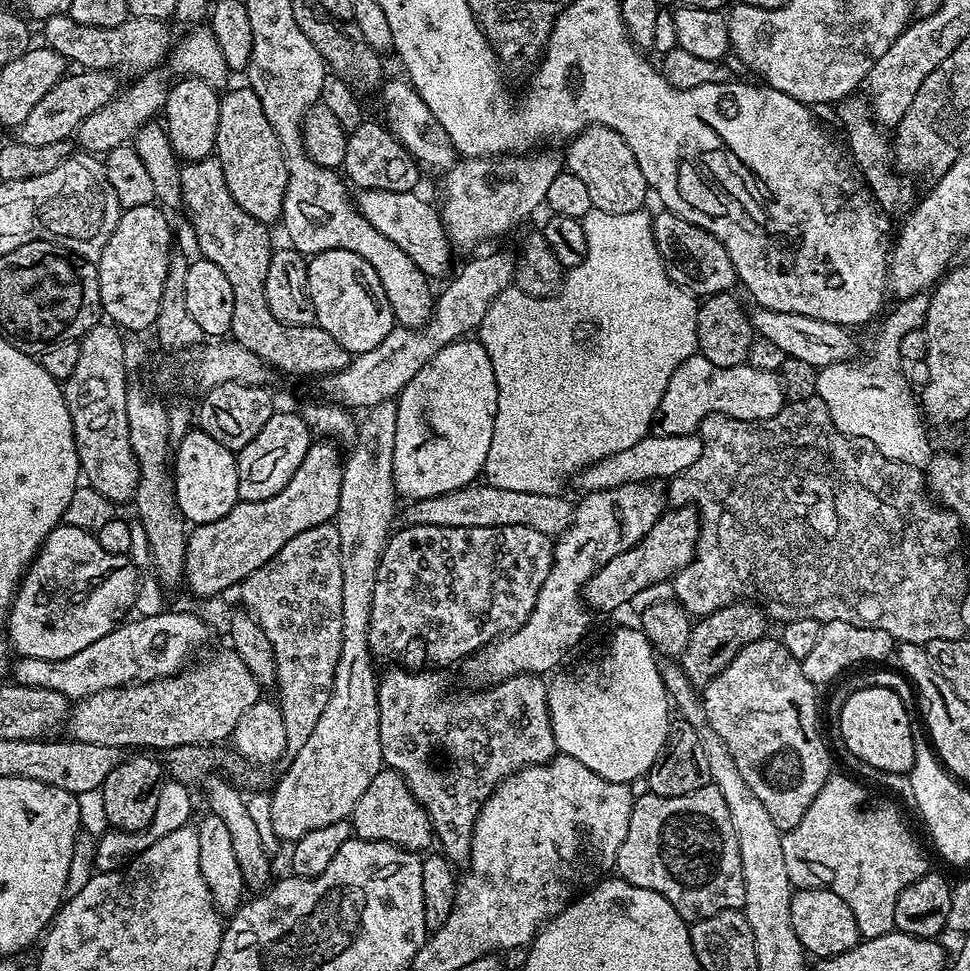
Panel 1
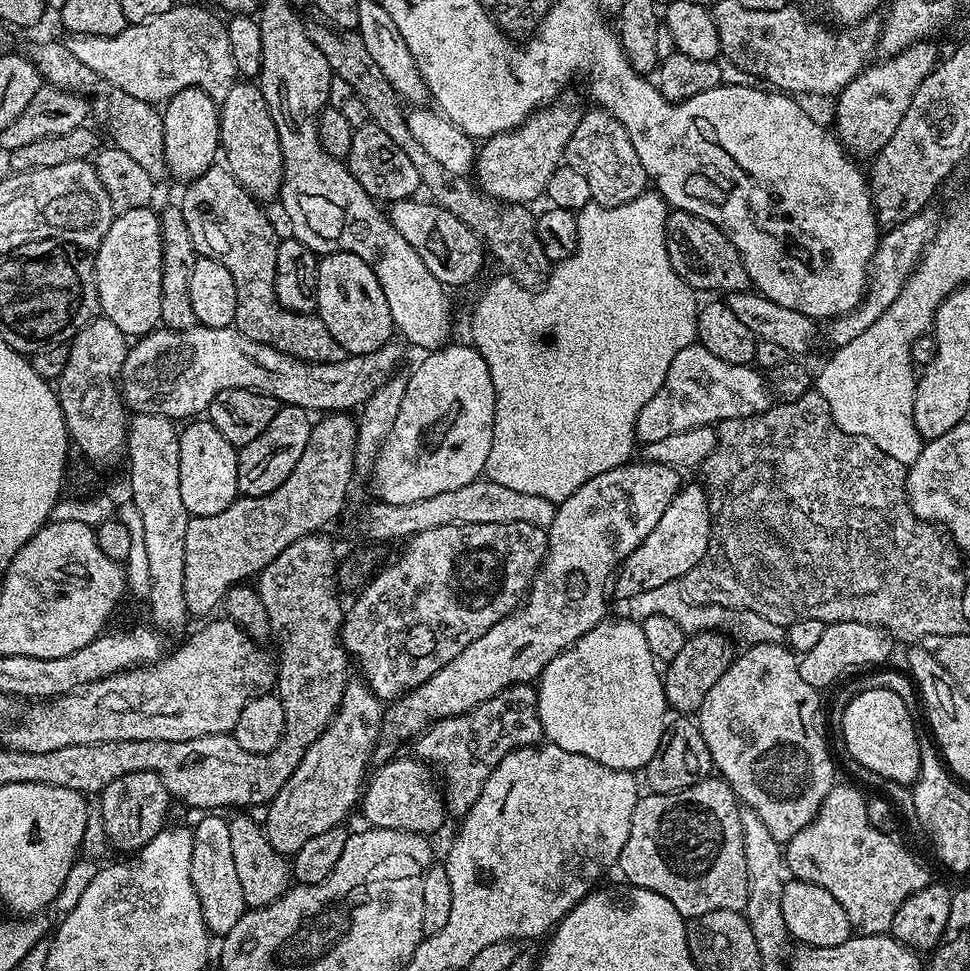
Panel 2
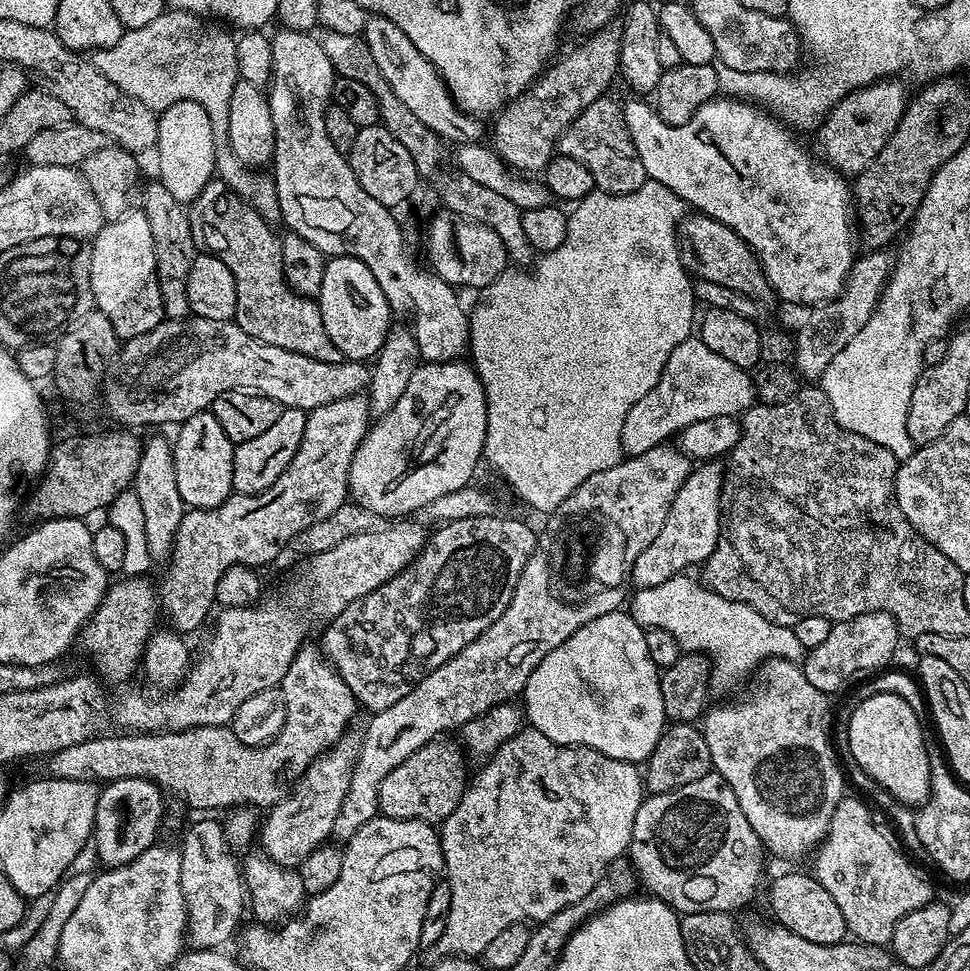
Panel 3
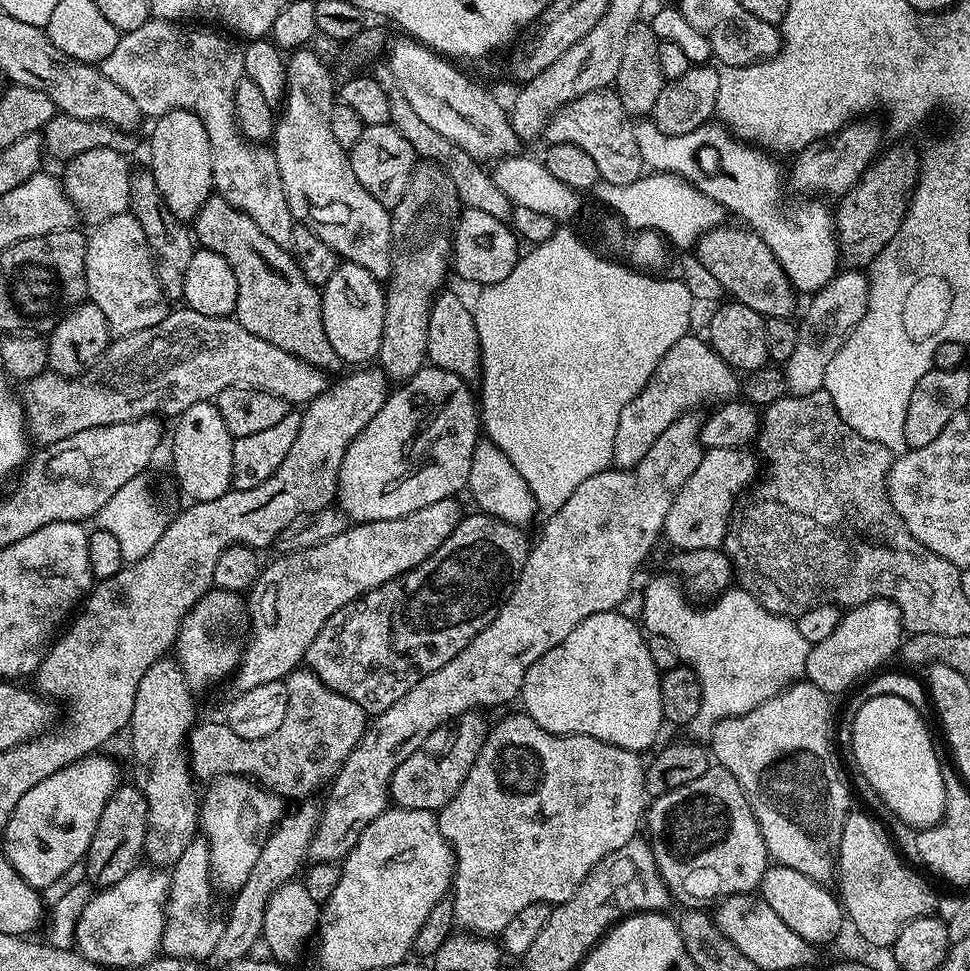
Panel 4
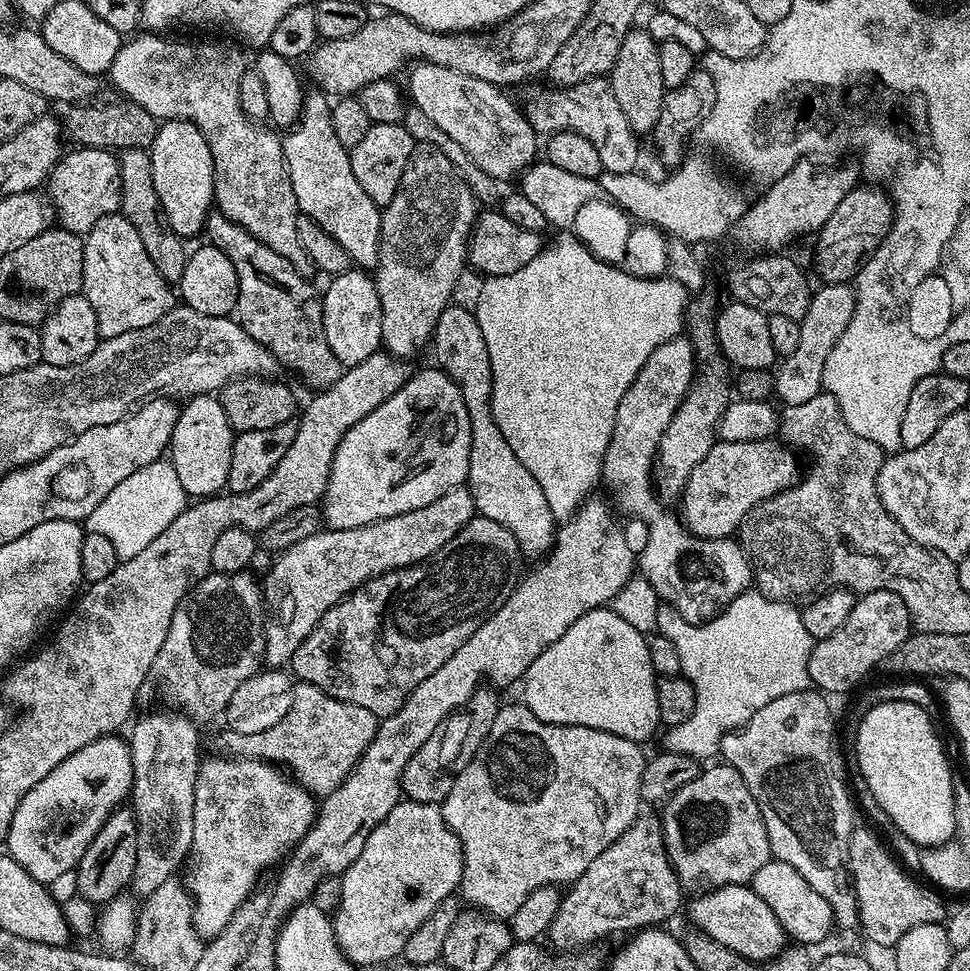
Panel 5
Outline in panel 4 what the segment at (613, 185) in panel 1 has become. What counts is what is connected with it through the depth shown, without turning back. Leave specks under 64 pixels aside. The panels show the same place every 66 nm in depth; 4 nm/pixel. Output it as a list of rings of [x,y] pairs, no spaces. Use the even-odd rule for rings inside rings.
[[[611,87],[599,88],[590,94],[582,94],[576,100],[571,100],[566,106],[559,108],[548,120],[542,133],[548,144],[573,144],[578,150],[584,150],[598,166],[601,181],[614,186],[626,186],[630,182],[645,175],[646,165],[638,150],[638,138],[634,138],[634,120],[622,106],[619,96]]]

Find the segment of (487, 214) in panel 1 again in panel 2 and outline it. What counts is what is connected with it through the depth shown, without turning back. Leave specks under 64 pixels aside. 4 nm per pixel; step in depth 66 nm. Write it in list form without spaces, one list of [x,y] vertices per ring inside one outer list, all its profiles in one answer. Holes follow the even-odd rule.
[[[568,90],[552,103],[531,112],[518,127],[497,136],[489,136],[479,145],[476,153],[475,187],[485,196],[492,197],[493,201],[506,204],[531,205],[532,200],[541,199],[546,182],[550,182],[550,174],[561,167],[566,142],[570,142],[570,134],[574,134],[585,111],[585,105],[580,105],[579,98],[572,90]]]

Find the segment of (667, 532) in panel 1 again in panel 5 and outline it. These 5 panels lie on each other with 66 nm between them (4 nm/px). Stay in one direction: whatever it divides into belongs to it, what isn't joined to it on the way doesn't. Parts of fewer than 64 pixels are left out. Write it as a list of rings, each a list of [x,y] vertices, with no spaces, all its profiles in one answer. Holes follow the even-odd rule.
[[[775,439],[752,442],[730,442],[720,440],[694,466],[690,478],[686,482],[682,493],[684,500],[684,512],[682,511],[682,523],[692,536],[700,536],[702,539],[723,540],[731,537],[739,529],[740,523],[760,504],[762,500],[770,498],[779,492],[785,492],[797,483],[802,476],[802,464],[796,461],[797,453],[793,449],[777,442]]]

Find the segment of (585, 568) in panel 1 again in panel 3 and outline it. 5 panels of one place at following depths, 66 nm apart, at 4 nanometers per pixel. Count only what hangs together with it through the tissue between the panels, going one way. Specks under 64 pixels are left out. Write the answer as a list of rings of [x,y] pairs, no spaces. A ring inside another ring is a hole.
[[[665,442],[645,448],[636,456],[621,459],[610,470],[590,474],[547,517],[548,525],[544,533],[539,533],[536,550],[530,554],[522,578],[518,578],[514,598],[510,598],[510,606],[502,610],[498,622],[490,622],[470,646],[426,674],[406,698],[398,698],[394,706],[386,706],[386,710],[371,717],[368,729],[362,732],[360,753],[350,774],[350,788],[342,798],[342,810],[334,818],[332,836],[337,841],[348,841],[367,820],[377,816],[382,778],[394,766],[402,766],[414,750],[443,737],[451,728],[463,729],[466,722],[494,706],[515,701],[530,674],[534,674],[534,666],[554,646],[562,646],[574,630],[602,618],[602,614],[617,611],[625,603],[624,580],[626,584],[631,577],[638,554],[662,530],[674,494],[682,490],[682,482],[694,467],[686,453],[672,446]]]

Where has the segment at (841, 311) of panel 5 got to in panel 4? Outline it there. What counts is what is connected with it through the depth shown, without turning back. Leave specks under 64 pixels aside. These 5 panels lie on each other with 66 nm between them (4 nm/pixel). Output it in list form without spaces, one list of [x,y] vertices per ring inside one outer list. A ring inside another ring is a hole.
[[[840,270],[826,286],[811,297],[804,317],[798,320],[798,346],[794,354],[782,365],[787,391],[793,396],[814,394],[821,391],[826,378],[826,366],[830,366],[834,354],[842,350],[848,336],[862,322],[868,305],[868,277],[860,270]]]

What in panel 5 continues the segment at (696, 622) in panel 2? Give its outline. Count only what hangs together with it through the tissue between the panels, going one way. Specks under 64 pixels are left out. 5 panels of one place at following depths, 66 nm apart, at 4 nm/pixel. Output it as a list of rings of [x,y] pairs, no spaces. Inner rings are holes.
[[[749,590],[741,592],[719,614],[702,624],[688,623],[668,603],[661,603],[657,614],[657,633],[673,643],[681,673],[694,686],[695,694],[694,713],[678,727],[669,728],[663,733],[662,746],[665,751],[686,754],[699,760],[715,757],[720,751],[725,732],[739,729],[774,699],[807,691],[811,687],[809,656],[815,640],[801,621],[801,611],[789,601],[770,600],[758,590]]]

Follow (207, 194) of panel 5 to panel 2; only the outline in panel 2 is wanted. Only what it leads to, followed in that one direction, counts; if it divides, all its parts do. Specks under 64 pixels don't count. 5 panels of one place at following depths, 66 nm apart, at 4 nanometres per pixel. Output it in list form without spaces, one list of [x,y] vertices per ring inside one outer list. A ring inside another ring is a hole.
[[[187,88],[178,90],[178,94],[171,96],[163,105],[164,133],[166,134],[166,166],[174,181],[187,182],[198,178],[210,165],[217,163],[221,155],[220,146],[220,110],[217,101],[210,98],[201,88]]]

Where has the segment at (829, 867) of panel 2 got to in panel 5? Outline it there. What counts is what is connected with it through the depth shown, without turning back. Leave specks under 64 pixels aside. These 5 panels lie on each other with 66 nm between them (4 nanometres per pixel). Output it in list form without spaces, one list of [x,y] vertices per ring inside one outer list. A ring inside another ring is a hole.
[[[853,827],[848,840],[848,871],[858,902],[859,931],[864,932],[870,943],[891,949],[898,938],[902,938],[902,934],[906,934],[906,930],[913,926],[941,923],[946,916],[946,907],[940,901],[941,893],[935,887],[909,874],[892,855],[887,843],[871,827],[863,827]]]

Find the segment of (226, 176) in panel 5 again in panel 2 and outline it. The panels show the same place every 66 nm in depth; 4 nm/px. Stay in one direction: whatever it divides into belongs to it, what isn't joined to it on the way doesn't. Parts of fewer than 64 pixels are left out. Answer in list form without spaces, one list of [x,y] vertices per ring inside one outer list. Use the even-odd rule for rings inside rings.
[[[177,3],[166,14],[141,24],[129,24],[122,34],[87,36],[71,34],[66,40],[70,54],[90,66],[105,85],[122,90],[147,104],[159,105],[178,90],[201,88],[217,102],[230,94],[230,86],[238,82],[234,54],[230,54],[228,26],[208,8],[196,4]]]

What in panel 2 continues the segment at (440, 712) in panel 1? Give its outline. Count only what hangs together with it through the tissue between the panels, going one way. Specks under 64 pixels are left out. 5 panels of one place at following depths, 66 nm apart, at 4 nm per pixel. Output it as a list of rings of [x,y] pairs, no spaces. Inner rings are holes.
[[[515,684],[494,694],[494,698],[482,702],[474,710],[429,724],[425,731],[415,737],[414,745],[415,755],[431,766],[442,781],[447,815],[462,818],[470,806],[474,806],[478,794],[482,794],[486,778],[490,778],[506,754],[539,745],[544,739],[535,687],[532,684]]]

